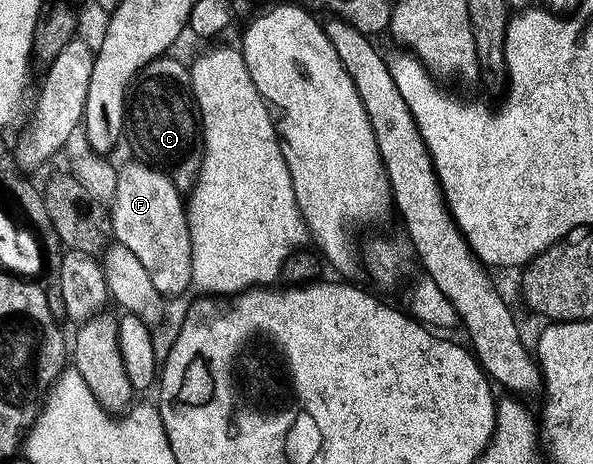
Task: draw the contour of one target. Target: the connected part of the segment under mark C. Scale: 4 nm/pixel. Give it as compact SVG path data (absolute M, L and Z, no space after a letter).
M163 54L157 60L148 62L139 70L128 93L128 140L134 143L134 152L139 161L158 168L169 175L170 181L180 190L193 189L202 169L202 126L198 102L194 99L194 89L190 87L190 70L184 63L173 60L173 55Z

